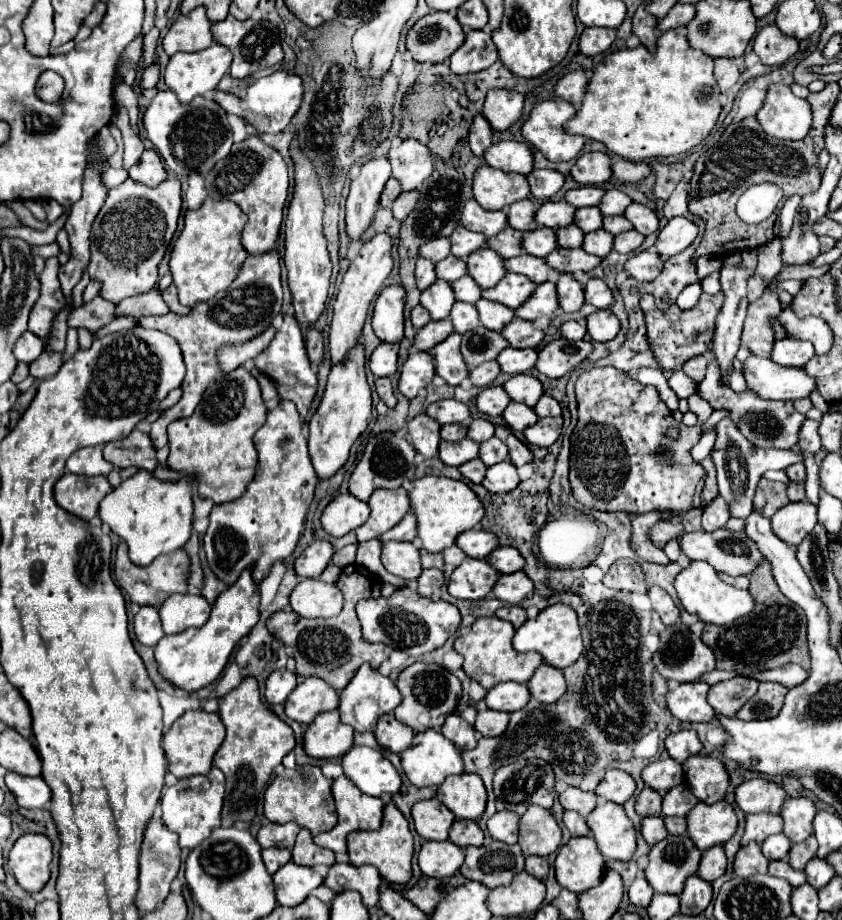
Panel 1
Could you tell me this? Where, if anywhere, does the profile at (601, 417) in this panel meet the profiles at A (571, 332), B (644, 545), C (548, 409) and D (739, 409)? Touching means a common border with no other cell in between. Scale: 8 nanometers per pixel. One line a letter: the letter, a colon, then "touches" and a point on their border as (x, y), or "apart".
A: apart
B: touches (658, 510)
C: apart
D: touches (705, 400)

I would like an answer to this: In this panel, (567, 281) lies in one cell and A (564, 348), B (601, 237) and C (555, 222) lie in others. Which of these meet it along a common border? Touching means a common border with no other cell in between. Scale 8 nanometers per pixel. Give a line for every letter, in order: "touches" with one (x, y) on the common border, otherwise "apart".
A: apart
B: apart
C: apart

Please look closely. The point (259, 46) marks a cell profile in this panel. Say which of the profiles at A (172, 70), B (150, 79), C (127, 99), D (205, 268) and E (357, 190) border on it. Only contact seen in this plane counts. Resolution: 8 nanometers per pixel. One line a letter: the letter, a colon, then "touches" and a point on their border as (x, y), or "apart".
A: touches (228, 50)
B: apart
C: apart
D: apart
E: apart

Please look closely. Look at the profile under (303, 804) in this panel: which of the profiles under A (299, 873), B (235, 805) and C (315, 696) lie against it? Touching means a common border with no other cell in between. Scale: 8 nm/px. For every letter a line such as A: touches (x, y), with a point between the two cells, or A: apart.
A: apart
B: touches (266, 787)
C: apart

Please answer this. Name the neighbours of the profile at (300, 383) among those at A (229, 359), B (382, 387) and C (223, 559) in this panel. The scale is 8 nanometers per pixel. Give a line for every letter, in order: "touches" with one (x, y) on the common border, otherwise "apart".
A: touches (265, 348)
B: apart
C: touches (295, 407)

